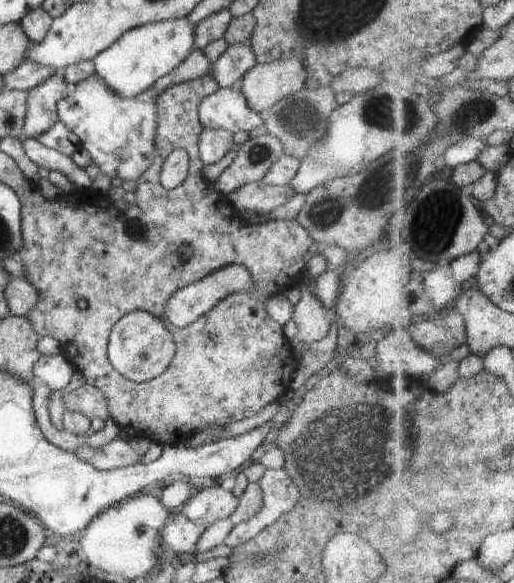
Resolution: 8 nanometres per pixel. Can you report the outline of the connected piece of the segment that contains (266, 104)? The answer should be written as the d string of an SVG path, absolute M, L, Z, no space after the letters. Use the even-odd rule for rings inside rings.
M298 56L260 64L249 70L237 86L248 106L258 114L270 110L282 98L305 88L306 70Z

